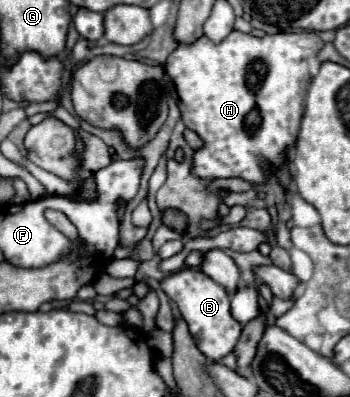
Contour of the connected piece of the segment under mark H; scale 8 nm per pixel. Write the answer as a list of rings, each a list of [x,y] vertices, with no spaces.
[[[234,30],[220,44],[202,36],[196,44],[180,44],[170,54],[164,68],[174,82],[182,120],[204,140],[204,148],[194,154],[196,176],[240,176],[260,184],[284,162],[284,148],[296,142],[300,130],[308,86],[306,56],[316,56],[322,44],[314,32],[254,38]]]

